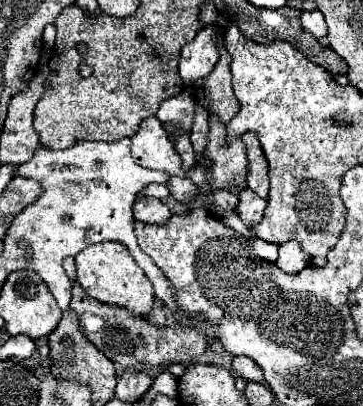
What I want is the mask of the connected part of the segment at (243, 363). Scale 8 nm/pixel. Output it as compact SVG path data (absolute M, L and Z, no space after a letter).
M235 356L232 361L232 367L236 374L247 382L262 382L264 374L262 369L254 361L246 356Z

